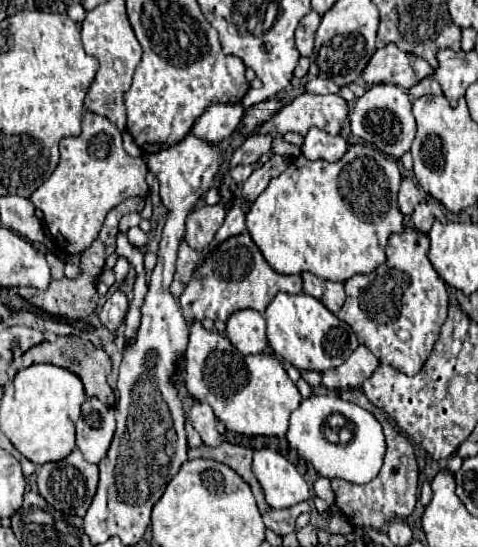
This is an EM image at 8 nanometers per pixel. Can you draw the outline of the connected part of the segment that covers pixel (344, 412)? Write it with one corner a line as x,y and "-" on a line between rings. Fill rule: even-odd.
310,396
300,402
300,406
290,414
290,428
286,433
286,438
290,448
294,448
304,460
308,460
320,476
326,478
342,478
352,484
368,484
374,480
380,472
382,458
384,458
384,434
380,422
364,408
352,402
344,402
338,396

